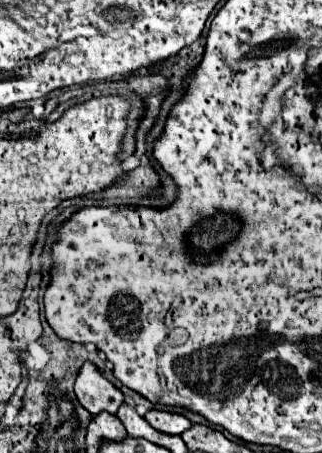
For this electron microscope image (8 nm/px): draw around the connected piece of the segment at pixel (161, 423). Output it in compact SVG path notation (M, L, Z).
M161 409L147 411L145 419L149 421L149 425L153 425L153 429L167 435L181 435L183 431L191 427L191 421L187 417L179 413L171 413L171 411L161 411Z

